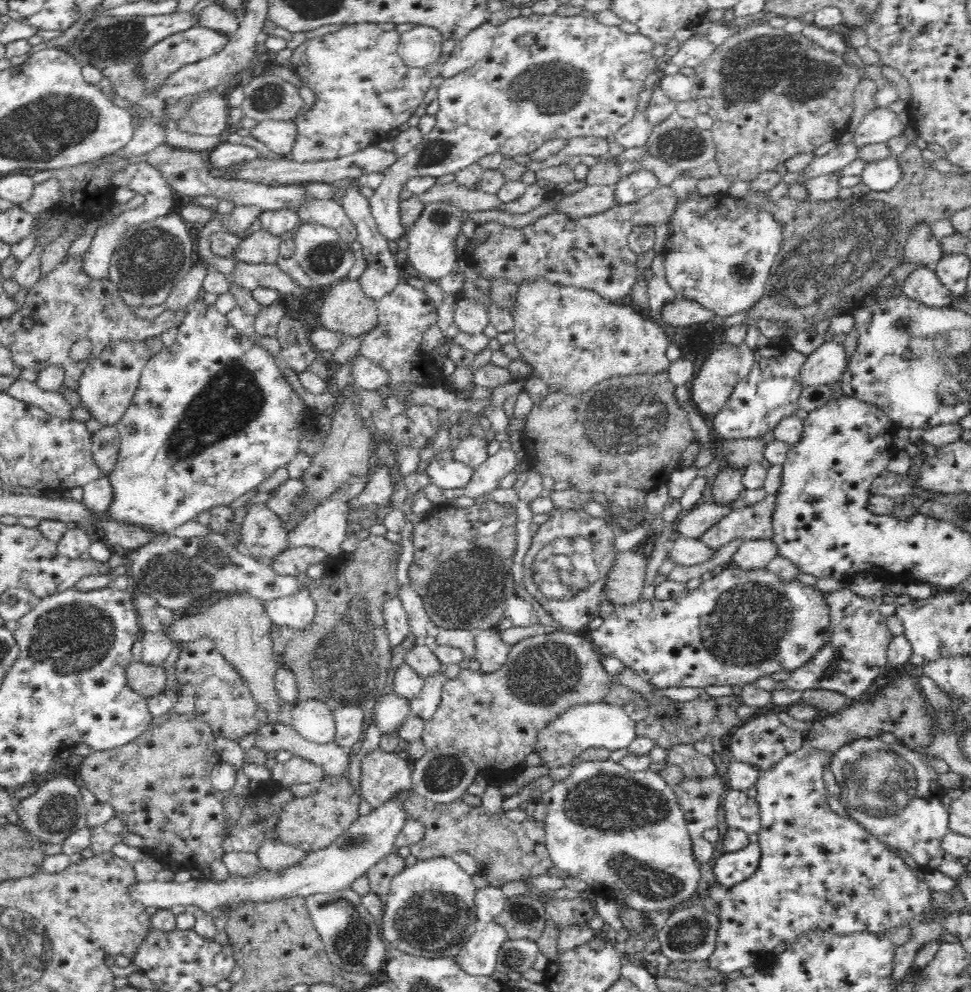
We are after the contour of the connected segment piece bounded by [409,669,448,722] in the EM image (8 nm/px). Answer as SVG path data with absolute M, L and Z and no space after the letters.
M438 669L438 672L428 675L423 680L420 692L410 701L412 716L420 716L426 722L434 716L441 701L442 688L448 682L444 669Z

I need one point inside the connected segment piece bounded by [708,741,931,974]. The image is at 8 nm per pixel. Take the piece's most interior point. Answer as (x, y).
(817, 868)

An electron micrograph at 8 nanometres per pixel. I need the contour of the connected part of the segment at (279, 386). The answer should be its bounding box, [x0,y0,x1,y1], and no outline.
[106,298,316,534]

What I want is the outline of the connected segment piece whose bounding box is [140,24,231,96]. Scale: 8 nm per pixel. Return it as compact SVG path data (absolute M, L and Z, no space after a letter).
M198 24L193 27L187 28L182 32L171 34L152 45L152 48L141 56L140 71L146 75L144 85L148 95L154 95L154 91L161 85L163 78L183 64L198 62L214 54L220 53L223 48L228 44L230 35L218 31L218 29L203 27Z

